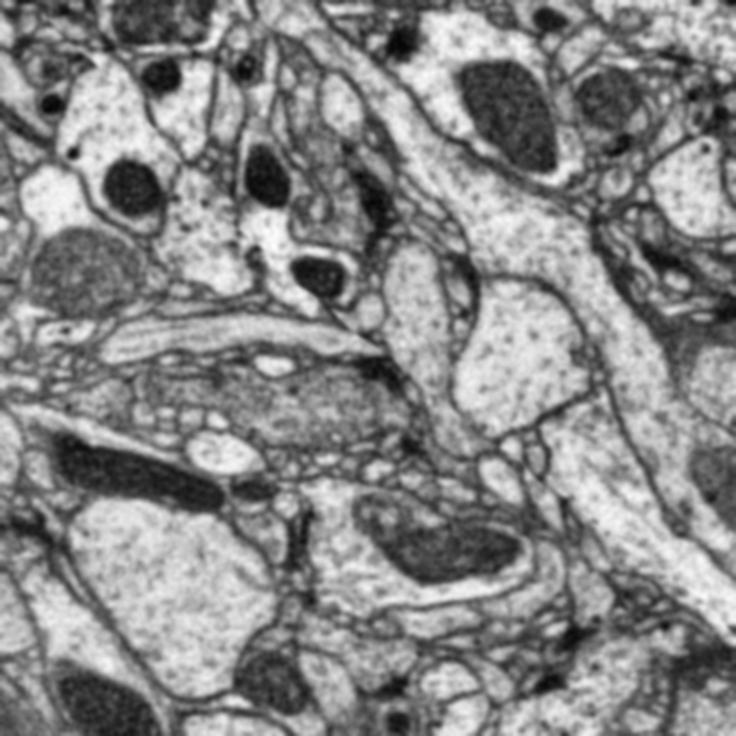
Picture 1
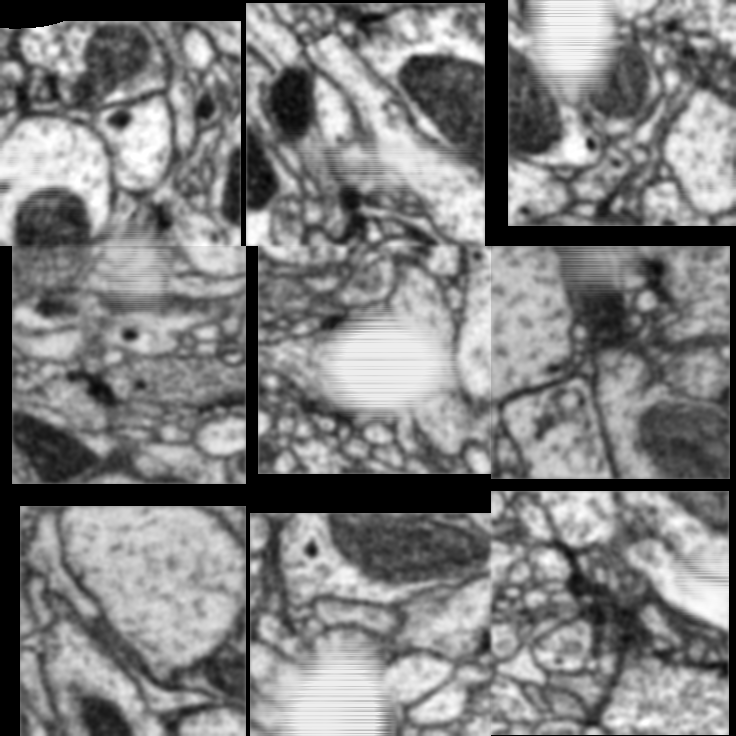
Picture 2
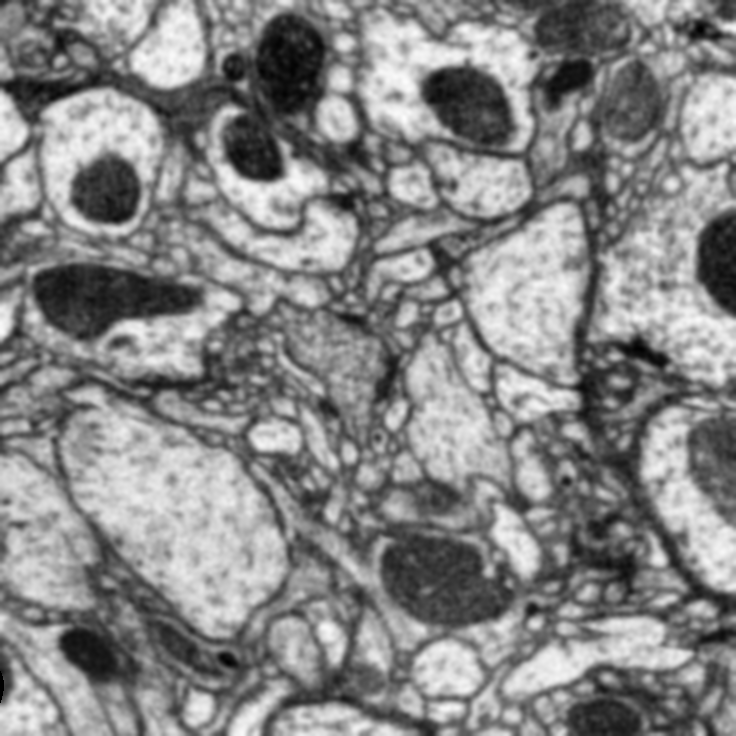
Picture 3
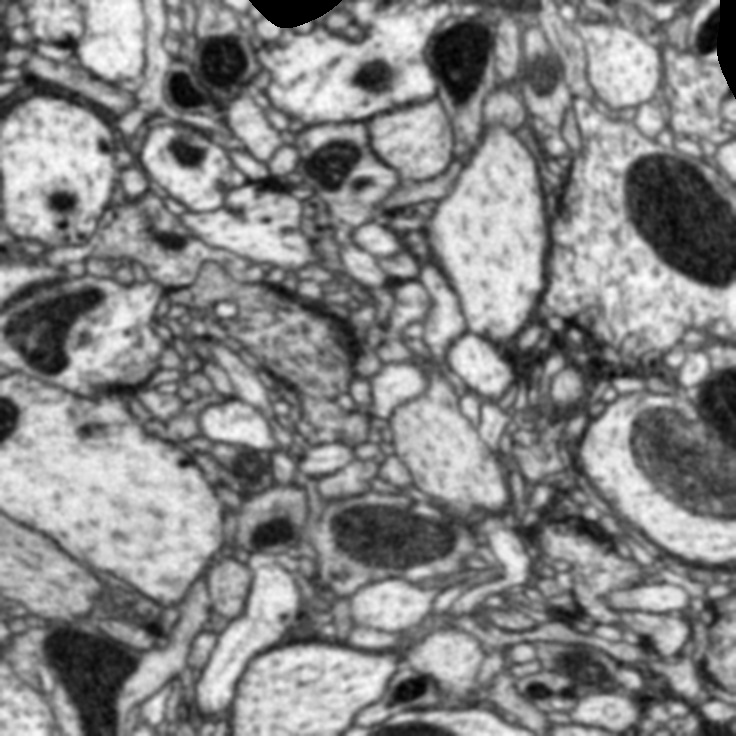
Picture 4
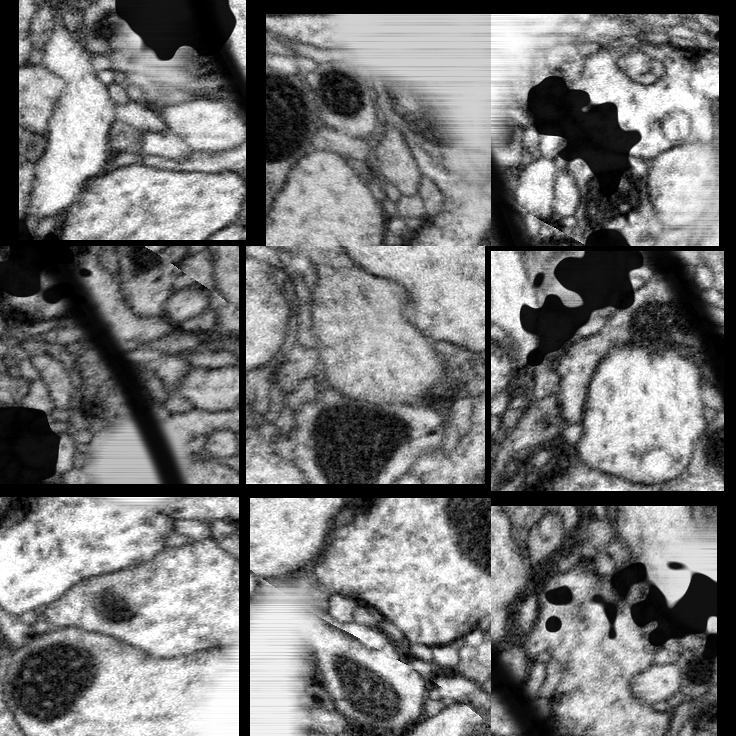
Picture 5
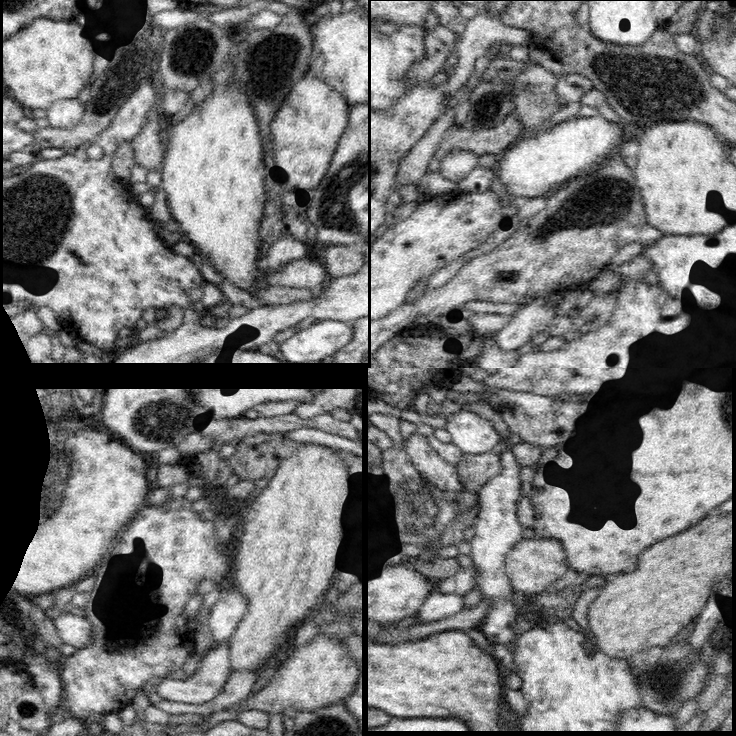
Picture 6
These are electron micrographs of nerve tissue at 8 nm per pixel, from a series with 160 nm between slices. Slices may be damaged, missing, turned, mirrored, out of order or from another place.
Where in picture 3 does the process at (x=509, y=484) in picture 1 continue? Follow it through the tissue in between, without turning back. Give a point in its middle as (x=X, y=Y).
(x=526, y=559)

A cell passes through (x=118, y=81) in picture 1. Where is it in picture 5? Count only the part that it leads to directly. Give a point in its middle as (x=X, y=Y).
(x=643, y=409)

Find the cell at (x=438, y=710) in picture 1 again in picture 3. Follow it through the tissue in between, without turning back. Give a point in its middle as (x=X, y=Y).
(x=557, y=663)

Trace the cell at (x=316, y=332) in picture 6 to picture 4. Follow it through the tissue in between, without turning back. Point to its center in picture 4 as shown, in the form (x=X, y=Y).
(x=486, y=372)

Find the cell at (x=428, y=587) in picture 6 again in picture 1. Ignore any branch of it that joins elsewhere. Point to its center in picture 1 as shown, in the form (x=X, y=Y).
(x=449, y=677)

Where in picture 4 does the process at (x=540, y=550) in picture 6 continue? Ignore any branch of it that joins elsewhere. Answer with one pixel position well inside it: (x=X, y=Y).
(x=228, y=583)

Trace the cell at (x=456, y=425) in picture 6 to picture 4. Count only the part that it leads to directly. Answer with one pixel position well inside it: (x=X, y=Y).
(x=237, y=423)

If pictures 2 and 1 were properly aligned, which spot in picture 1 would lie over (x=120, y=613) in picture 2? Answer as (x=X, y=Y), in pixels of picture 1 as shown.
(x=135, y=613)

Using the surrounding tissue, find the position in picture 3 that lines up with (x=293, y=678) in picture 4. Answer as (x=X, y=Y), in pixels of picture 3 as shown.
(x=347, y=727)

